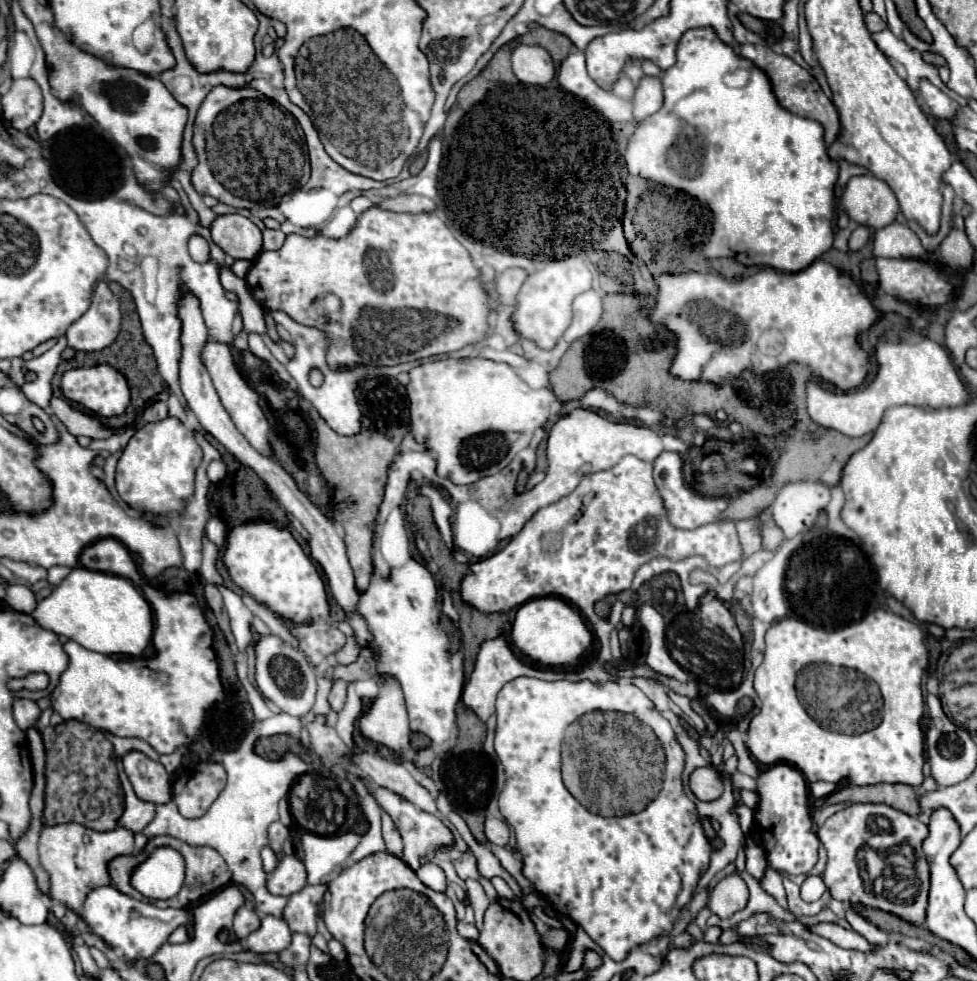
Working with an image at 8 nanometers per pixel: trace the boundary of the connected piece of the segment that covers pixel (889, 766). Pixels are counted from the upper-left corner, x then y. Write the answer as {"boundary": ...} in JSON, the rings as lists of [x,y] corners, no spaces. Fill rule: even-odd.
{"boundary":[[[875,609],[861,621],[835,629],[815,629],[799,619],[783,619],[765,635],[765,657],[755,671],[755,693],[761,699],[761,711],[749,723],[745,749],[751,757],[769,767],[773,763],[789,763],[801,775],[813,781],[839,783],[847,779],[851,785],[905,783],[919,787],[923,783],[923,731],[917,715],[923,715],[921,677],[929,665],[923,631],[887,609]],[[809,663],[849,663],[877,683],[883,697],[883,721],[861,735],[843,735],[821,729],[803,709],[795,691],[799,669]]]}

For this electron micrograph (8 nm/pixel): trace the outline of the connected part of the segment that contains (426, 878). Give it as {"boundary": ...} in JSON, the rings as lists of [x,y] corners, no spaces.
{"boundary":[[[423,863],[417,871],[417,877],[431,889],[435,891],[445,891],[445,873],[433,865],[433,863]]]}

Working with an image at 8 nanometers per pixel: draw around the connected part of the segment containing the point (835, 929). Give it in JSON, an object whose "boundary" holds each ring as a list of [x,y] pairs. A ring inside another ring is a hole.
{"boundary":[[[817,923],[817,925],[811,925],[809,931],[821,935],[821,937],[825,937],[845,949],[857,949],[857,951],[871,951],[873,949],[871,943],[865,937],[861,937],[859,933],[855,933],[851,929],[843,929],[833,923]]]}

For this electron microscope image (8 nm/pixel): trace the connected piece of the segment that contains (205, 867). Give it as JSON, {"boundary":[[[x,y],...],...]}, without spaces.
{"boundary":[[[193,847],[193,871],[185,859],[185,881],[177,897],[169,901],[151,901],[157,907],[175,907],[183,909],[201,899],[207,899],[211,893],[231,883],[231,871],[221,855],[209,847]]]}

